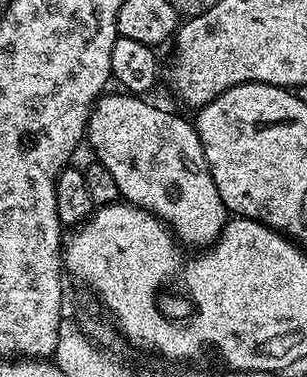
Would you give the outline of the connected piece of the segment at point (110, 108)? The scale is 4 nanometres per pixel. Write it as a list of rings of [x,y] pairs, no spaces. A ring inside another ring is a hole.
[[[127,92],[105,93],[92,104],[86,127],[87,145],[92,145],[95,161],[101,162],[118,183],[118,192],[125,203],[138,206],[149,214],[155,214],[185,247],[207,248],[224,231],[224,223],[230,211],[224,207],[222,196],[214,184],[214,176],[208,167],[204,149],[195,125],[160,106],[151,106],[143,97]]]

